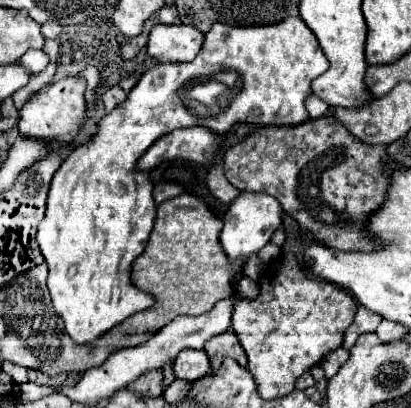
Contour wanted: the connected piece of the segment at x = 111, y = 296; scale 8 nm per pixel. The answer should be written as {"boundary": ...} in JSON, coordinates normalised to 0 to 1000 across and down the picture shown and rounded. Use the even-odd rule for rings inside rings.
{"boundary":[[[693,44],[674,59],[650,64],[552,64],[523,54],[518,69],[499,83],[494,118],[474,137],[474,147],[431,157],[382,157],[377,167],[358,172],[333,201],[333,211],[309,230],[309,245],[246,289],[236,328],[212,353],[173,368],[173,377],[129,426],[114,480],[114,520],[90,569],[90,598],[119,652],[114,706],[124,716],[134,765],[153,779],[163,819],[187,843],[212,843],[231,833],[236,824],[255,819],[319,770],[353,760],[372,745],[372,725],[333,711],[314,681],[319,642],[348,618],[358,598],[382,510],[367,480],[372,456],[363,446],[363,426],[333,417],[333,392],[353,377],[353,368],[387,333],[460,309],[499,309],[528,328],[547,328],[572,299],[650,309],[737,304],[752,289],[742,270],[742,240],[757,221],[757,201],[796,167],[800,147],[791,142],[766,83],[747,69],[747,59],[732,44]],[[547,172],[567,172],[586,196],[577,201],[582,225],[557,245],[557,255],[538,275],[513,279],[489,255],[470,250],[455,225],[470,206]]]}

